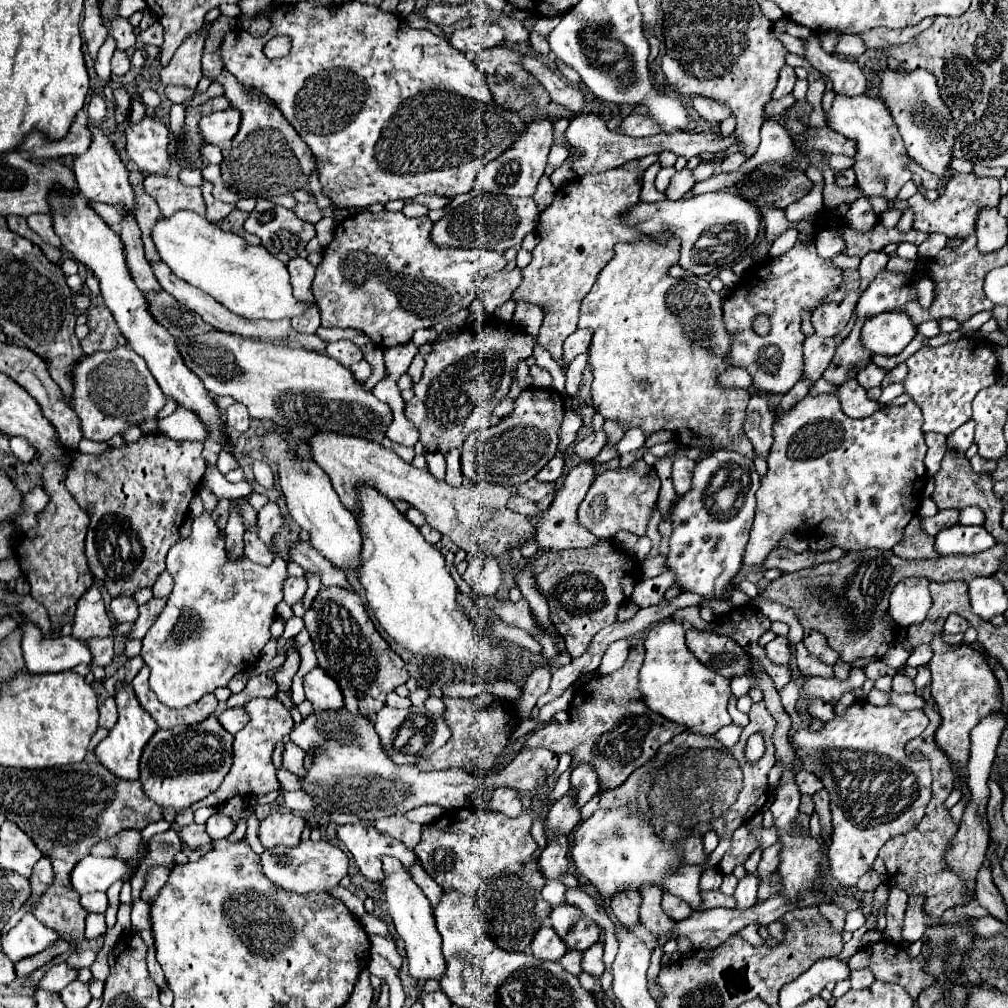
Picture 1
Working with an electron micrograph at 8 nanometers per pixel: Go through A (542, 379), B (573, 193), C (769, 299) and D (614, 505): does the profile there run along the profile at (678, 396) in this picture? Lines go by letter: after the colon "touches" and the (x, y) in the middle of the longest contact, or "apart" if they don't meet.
A: apart
B: touches (600, 274)
C: touches (727, 333)
D: apart

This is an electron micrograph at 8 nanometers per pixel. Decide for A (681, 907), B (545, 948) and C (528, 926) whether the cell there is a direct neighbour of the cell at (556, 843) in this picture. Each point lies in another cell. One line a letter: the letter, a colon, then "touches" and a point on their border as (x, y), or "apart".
A: apart
B: apart
C: touches (540, 869)

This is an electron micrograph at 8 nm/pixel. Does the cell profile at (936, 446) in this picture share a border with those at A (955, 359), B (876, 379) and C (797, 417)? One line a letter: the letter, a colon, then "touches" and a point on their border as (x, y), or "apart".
A: touches (937, 432)
B: apart
C: touches (925, 456)

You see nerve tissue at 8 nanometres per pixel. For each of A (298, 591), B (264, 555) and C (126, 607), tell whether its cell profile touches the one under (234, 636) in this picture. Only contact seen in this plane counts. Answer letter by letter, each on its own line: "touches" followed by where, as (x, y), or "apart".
A: touches (282, 587)
B: touches (257, 563)
C: apart

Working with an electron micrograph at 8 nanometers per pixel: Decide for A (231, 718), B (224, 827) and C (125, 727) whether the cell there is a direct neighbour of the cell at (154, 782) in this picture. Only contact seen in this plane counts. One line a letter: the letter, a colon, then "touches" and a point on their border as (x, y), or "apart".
A: touches (223, 726)
B: apart
C: touches (141, 753)

